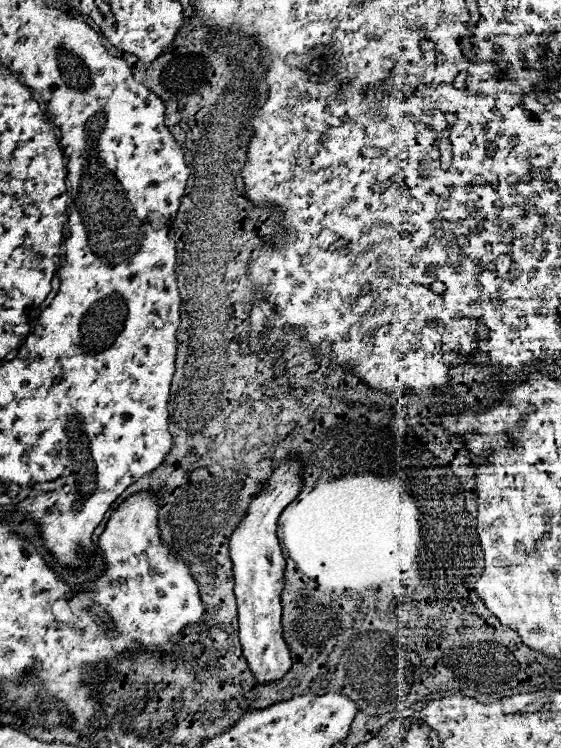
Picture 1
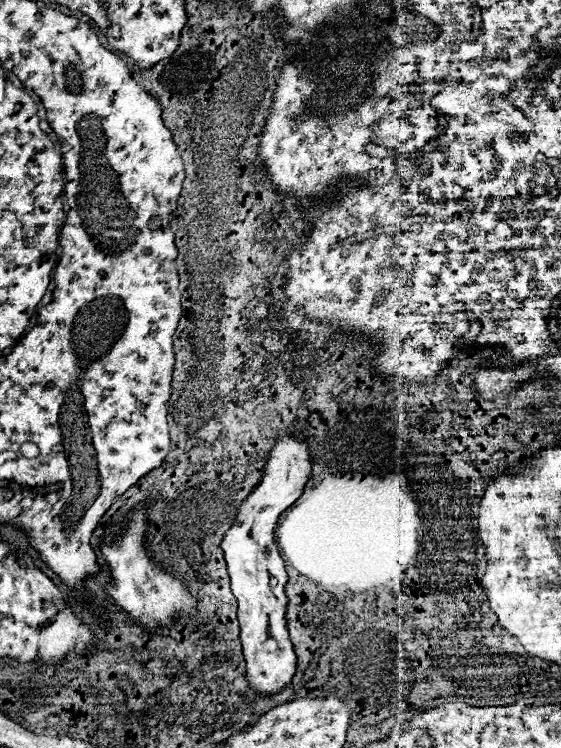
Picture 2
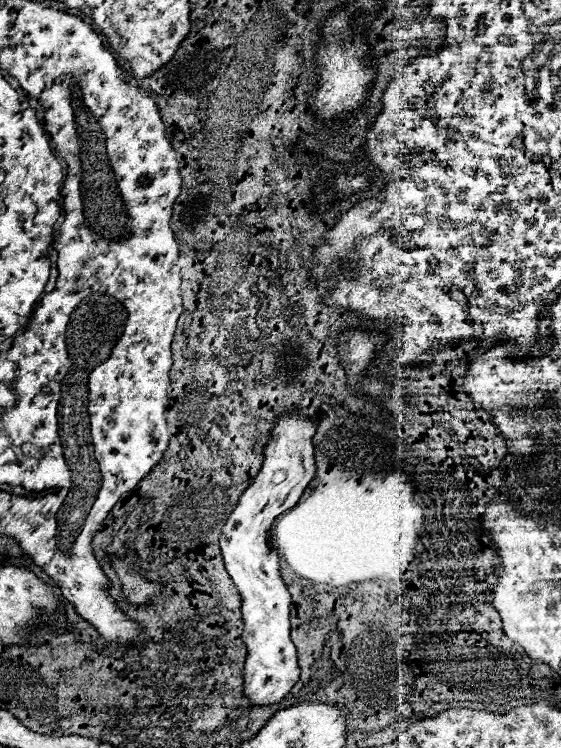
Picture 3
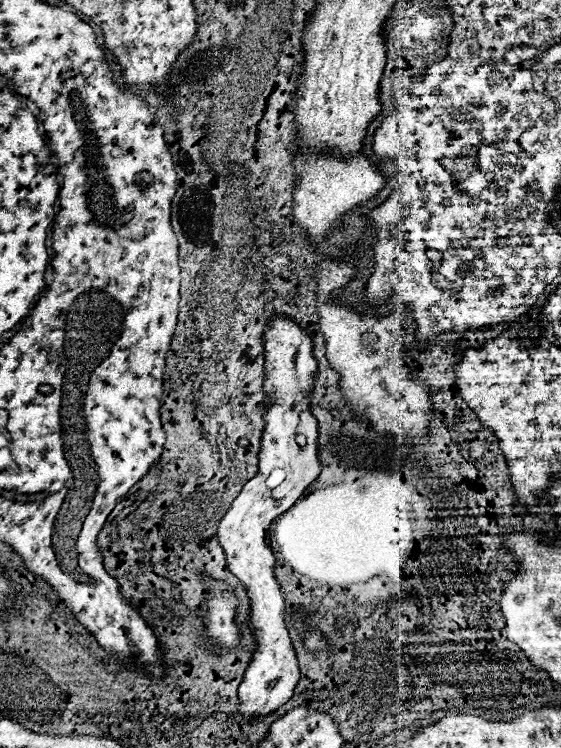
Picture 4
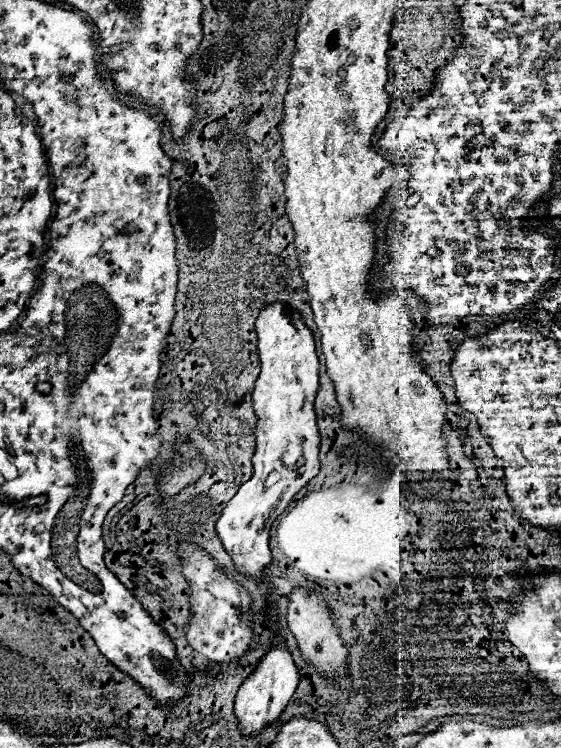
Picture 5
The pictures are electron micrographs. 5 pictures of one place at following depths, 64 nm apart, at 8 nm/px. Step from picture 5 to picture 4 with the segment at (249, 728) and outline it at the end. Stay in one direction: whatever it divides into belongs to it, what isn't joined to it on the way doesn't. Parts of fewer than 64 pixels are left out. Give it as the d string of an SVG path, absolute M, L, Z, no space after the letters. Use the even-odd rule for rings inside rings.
M274 314L266 324L264 324L264 334L262 334L262 346L264 346L264 354L266 354L266 368L264 368L264 394L266 398L262 400L262 418L264 418L264 430L262 430L262 442L260 442L260 454L258 454L258 474L248 480L242 488L242 492L236 496L236 500L230 504L230 510L224 514L224 518L218 524L218 540L226 552L226 560L228 560L228 568L232 574L236 574L248 588L248 598L250 598L250 624L256 630L256 652L254 658L244 674L244 680L238 688L238 712L246 718L246 720L254 720L254 718L264 718L270 716L272 712L276 712L282 704L286 704L292 694L294 688L300 680L300 670L296 664L296 656L294 656L294 648L284 624L284 594L274 578L274 564L276 558L270 550L270 542L268 542L268 528L272 524L272 520L276 516L280 516L282 512L286 512L298 498L300 494L306 490L306 486L310 482L314 482L320 474L320 462L318 462L318 424L316 418L310 414L310 392L316 380L316 358L312 354L312 338L310 334L300 328L296 322L284 318L282 314Z

